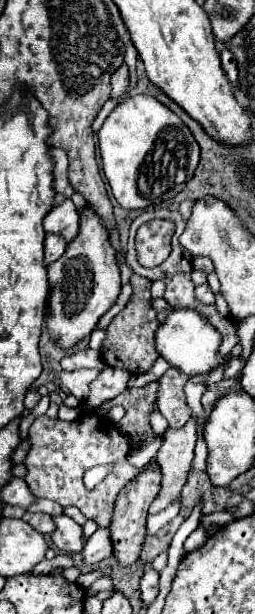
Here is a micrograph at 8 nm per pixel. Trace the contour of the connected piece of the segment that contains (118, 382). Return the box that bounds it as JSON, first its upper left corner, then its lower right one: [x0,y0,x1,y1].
[86,367,130,409]

